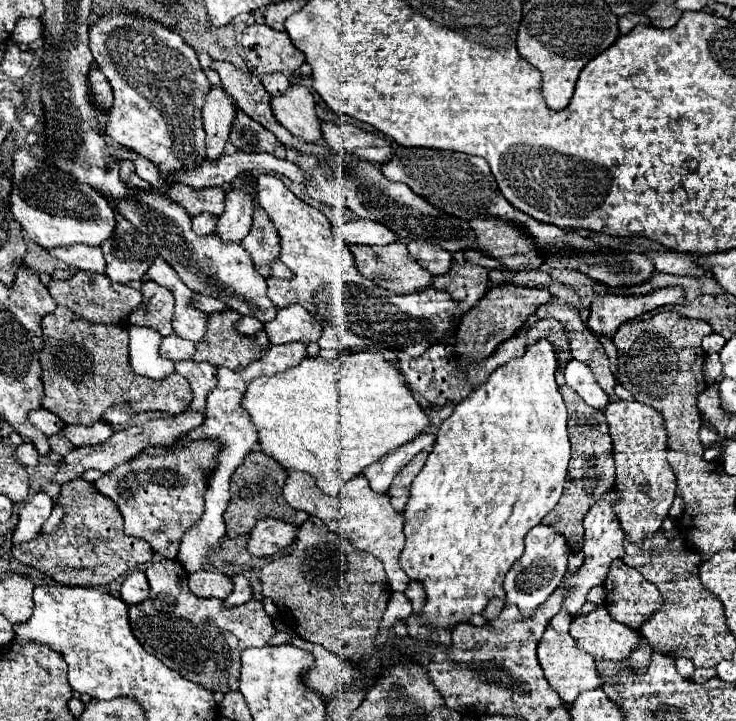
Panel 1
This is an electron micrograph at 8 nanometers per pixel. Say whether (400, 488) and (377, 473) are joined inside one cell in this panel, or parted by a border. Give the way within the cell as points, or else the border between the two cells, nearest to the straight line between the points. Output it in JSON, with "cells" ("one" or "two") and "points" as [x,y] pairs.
{"cells":"two","points":[[388,493],[398,472],[403,470],[416,454],[430,448]]}

